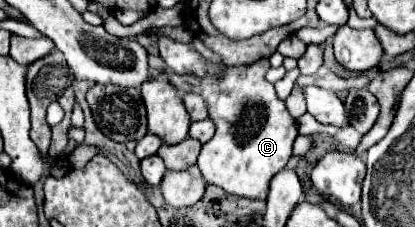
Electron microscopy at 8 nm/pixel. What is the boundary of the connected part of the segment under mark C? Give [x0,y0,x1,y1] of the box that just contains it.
[149,57,297,199]

